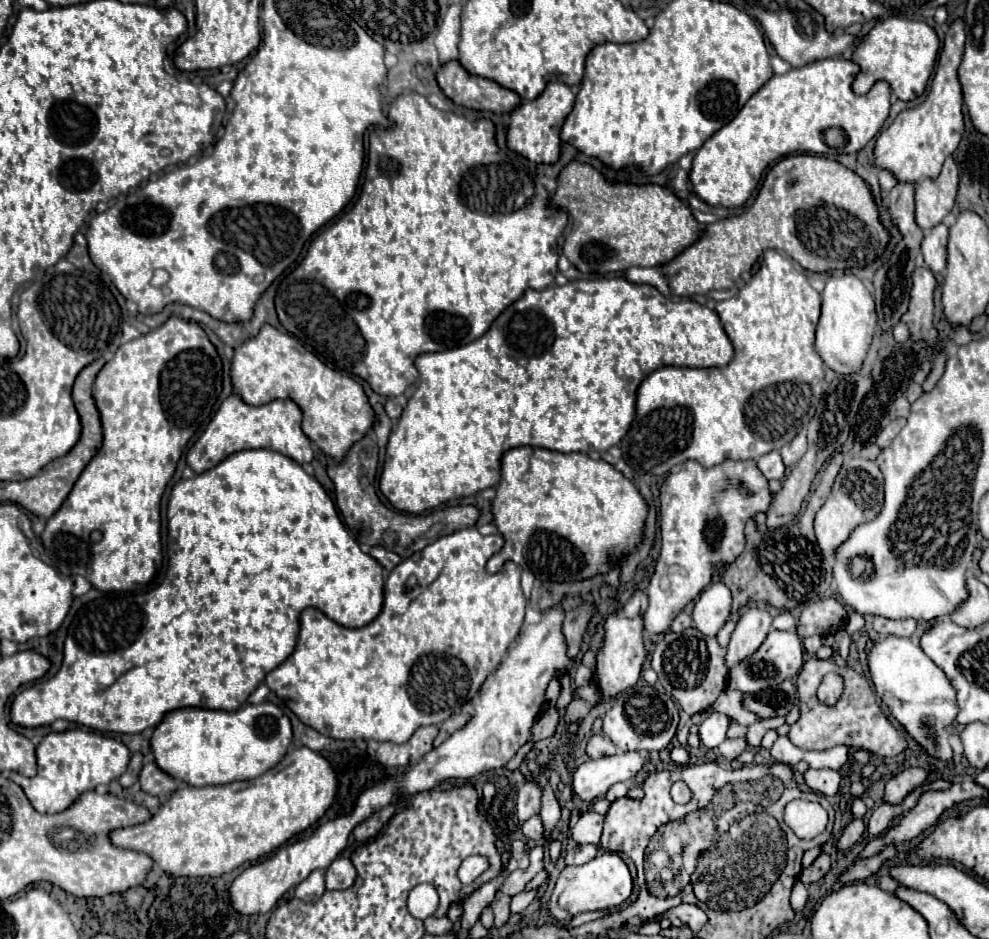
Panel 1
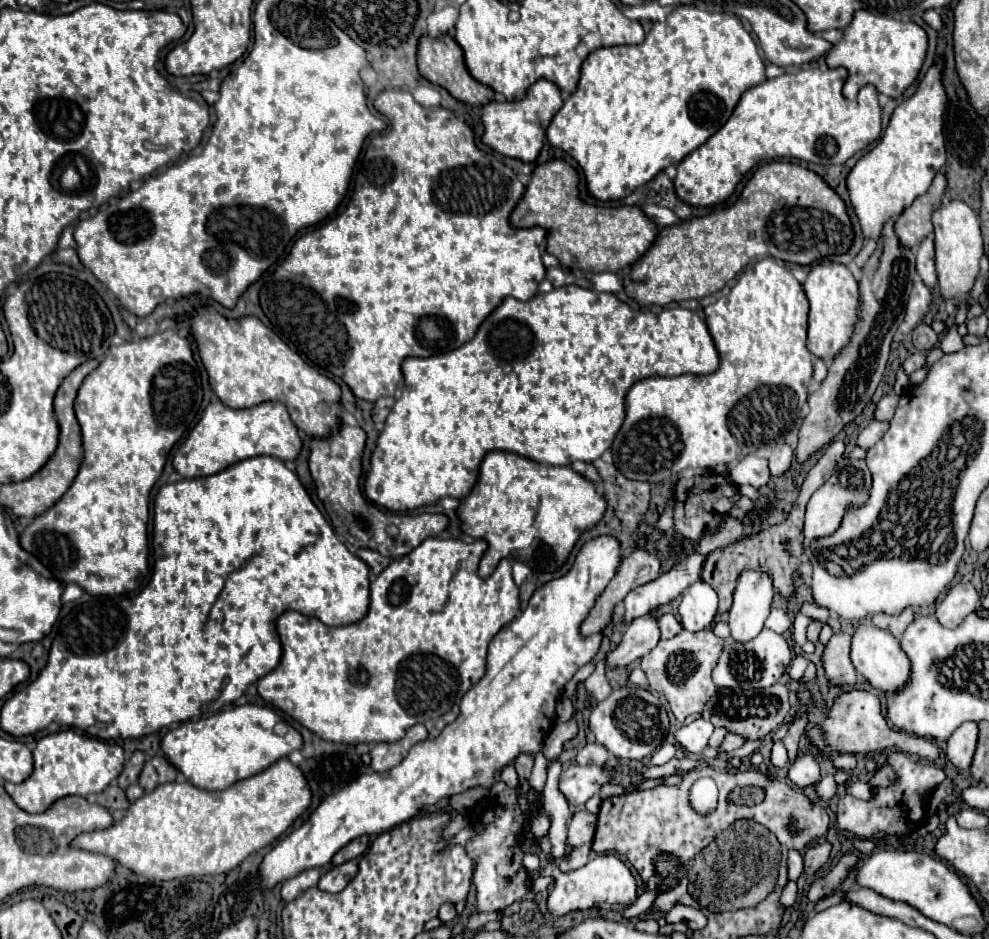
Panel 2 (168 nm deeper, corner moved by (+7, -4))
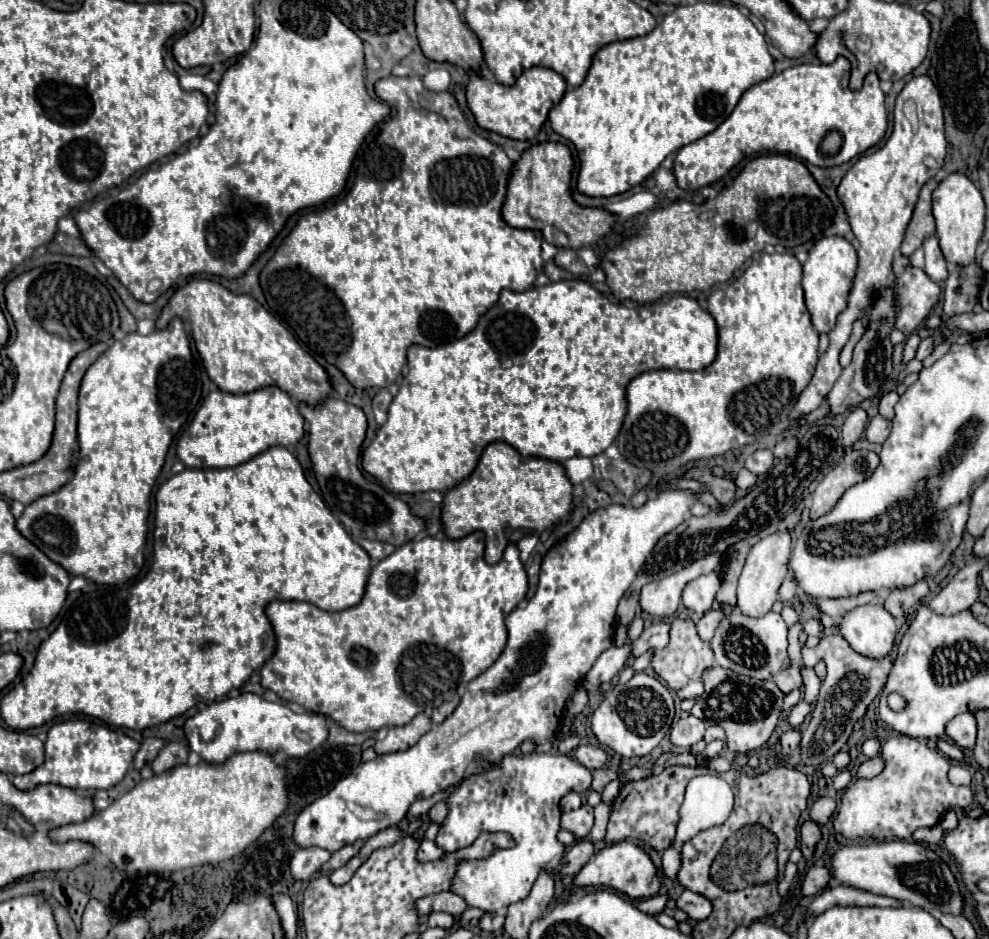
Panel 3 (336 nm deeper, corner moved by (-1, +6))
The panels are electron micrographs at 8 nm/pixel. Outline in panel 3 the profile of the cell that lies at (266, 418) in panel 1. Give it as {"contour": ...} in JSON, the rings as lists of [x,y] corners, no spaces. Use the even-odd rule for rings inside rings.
{"contour":[[[268,386],[250,394],[210,392],[192,424],[178,440],[178,458],[188,468],[228,468],[248,462],[270,446],[296,446],[304,436],[304,418],[296,402],[278,386]]]}

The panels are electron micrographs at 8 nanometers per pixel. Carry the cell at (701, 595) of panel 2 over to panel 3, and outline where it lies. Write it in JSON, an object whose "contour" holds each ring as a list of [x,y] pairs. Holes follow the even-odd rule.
{"contour":[[[716,572],[698,576],[696,580],[686,584],[686,588],[682,592],[682,602],[696,616],[702,616],[712,608],[718,588],[720,588],[720,578]]]}

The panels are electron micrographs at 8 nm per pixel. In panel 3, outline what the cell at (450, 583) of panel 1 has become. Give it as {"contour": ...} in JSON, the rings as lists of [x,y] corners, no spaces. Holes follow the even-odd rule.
{"contour":[[[472,532],[472,534],[468,534],[468,536],[460,538],[460,540],[452,540],[452,538],[438,540],[434,536],[426,536],[422,540],[408,542],[404,546],[396,548],[376,568],[372,568],[370,578],[368,578],[368,586],[366,586],[366,594],[364,594],[364,598],[362,598],[362,602],[358,606],[352,606],[352,608],[346,608],[346,610],[340,610],[340,612],[326,612],[326,610],[320,610],[318,606],[308,604],[308,602],[296,602],[296,600],[270,602],[268,608],[266,608],[266,614],[268,614],[270,622],[272,622],[272,626],[274,626],[276,652],[260,668],[262,686],[266,690],[276,692],[282,700],[300,704],[308,712],[324,714],[324,716],[332,718],[334,722],[338,722],[342,728],[346,728],[350,732],[380,730],[382,726],[406,726],[416,714],[420,714],[420,712],[430,714],[432,708],[438,708],[442,702],[452,698],[460,684],[468,684],[472,678],[476,678],[484,670],[488,670],[488,666],[492,666],[492,662],[496,662],[496,658],[500,656],[500,652],[506,646],[504,618],[518,606],[520,600],[524,600],[527,591],[527,572],[522,566],[522,562],[520,562],[519,550],[515,543],[507,546],[500,562],[490,566],[484,560],[484,534],[482,532]]]}

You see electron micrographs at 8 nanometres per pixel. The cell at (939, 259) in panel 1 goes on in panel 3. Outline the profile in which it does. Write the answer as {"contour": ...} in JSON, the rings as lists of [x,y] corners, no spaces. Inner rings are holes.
{"contour":[[[928,236],[922,244],[924,248],[924,258],[926,258],[926,266],[924,266],[924,272],[934,280],[934,282],[942,282],[946,280],[948,276],[948,270],[946,270],[946,260],[942,256],[942,250],[938,246],[938,236]]]}

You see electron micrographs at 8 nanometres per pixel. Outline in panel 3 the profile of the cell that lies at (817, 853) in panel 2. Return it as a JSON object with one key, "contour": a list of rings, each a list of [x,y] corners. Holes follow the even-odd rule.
{"contour":[[[808,820],[808,822],[802,824],[802,828],[800,828],[800,850],[802,850],[802,854],[804,854],[806,860],[812,858],[812,854],[816,850],[816,844],[820,842],[820,838],[822,838],[822,832],[820,832],[818,824],[814,824],[812,820]]]}

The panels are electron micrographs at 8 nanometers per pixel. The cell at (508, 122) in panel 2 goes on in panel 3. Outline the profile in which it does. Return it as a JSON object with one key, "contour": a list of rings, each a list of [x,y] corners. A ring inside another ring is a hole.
{"contour":[[[542,66],[524,70],[514,86],[502,86],[494,80],[470,74],[468,106],[476,116],[480,128],[512,140],[530,140],[538,134],[538,130],[548,118],[548,112],[562,100],[564,92],[566,92],[566,80],[558,72]]]}

